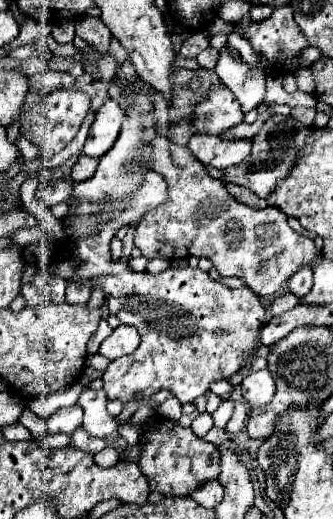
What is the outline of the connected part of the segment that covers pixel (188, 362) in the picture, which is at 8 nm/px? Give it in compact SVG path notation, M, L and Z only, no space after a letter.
M149 171L143 179L143 183L131 193L129 205L121 211L117 211L113 217L97 225L97 231L87 237L73 237L69 239L71 247L61 249L67 253L69 259L77 261L79 267L75 267L73 275L67 279L67 285L75 287L101 287L105 293L107 309L111 315L115 315L121 323L133 325L141 335L139 351L125 355L121 359L115 359L107 371L103 373L103 389L109 399L119 399L123 403L129 403L139 393L141 397L151 397L153 393L167 389L171 391L179 401L189 403L201 395L205 395L211 387L211 383L221 379L231 379L235 373L239 373L255 353L261 327L265 325L265 307L261 299L251 293L247 287L231 289L215 279L211 279L205 271L199 267L169 267L167 271L159 275L151 273L135 273L125 261L111 257L110 243L117 233L117 227L133 225L141 219L143 211L153 209L155 205L165 201L165 183L163 177L159 177L155 171Z

